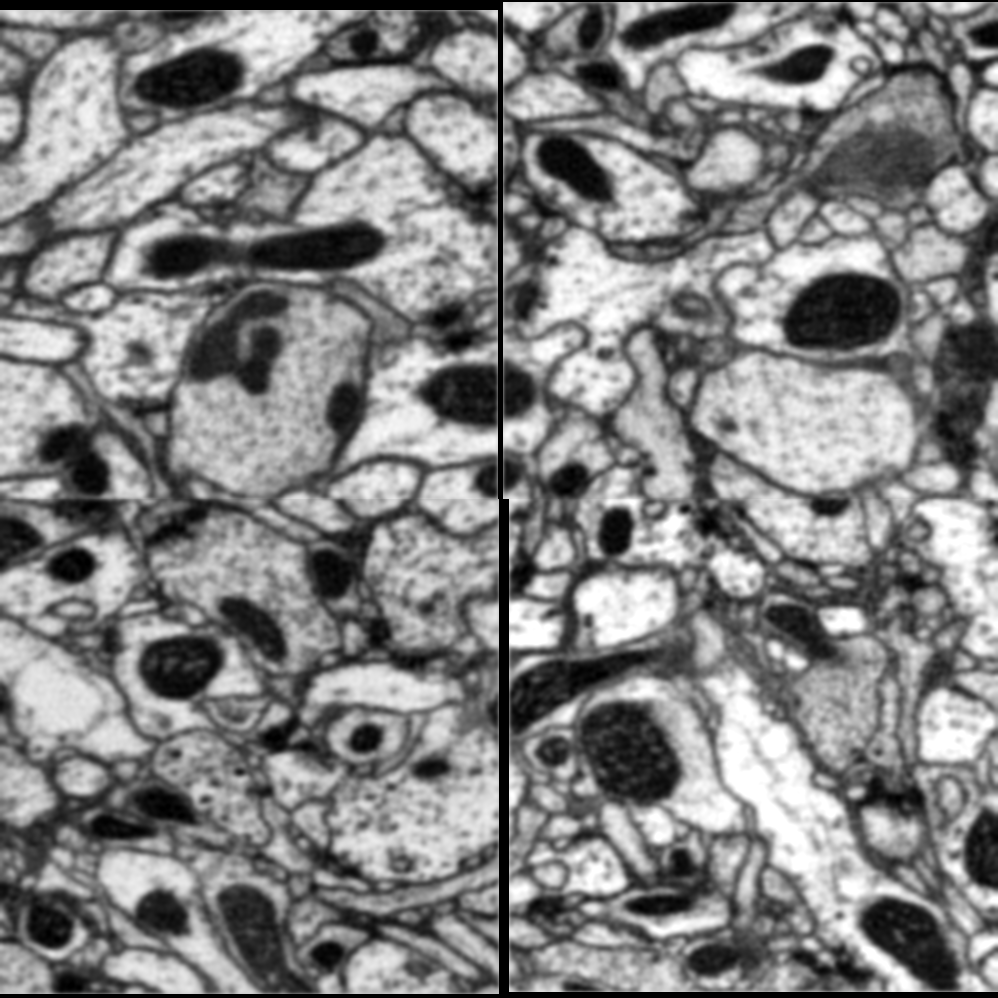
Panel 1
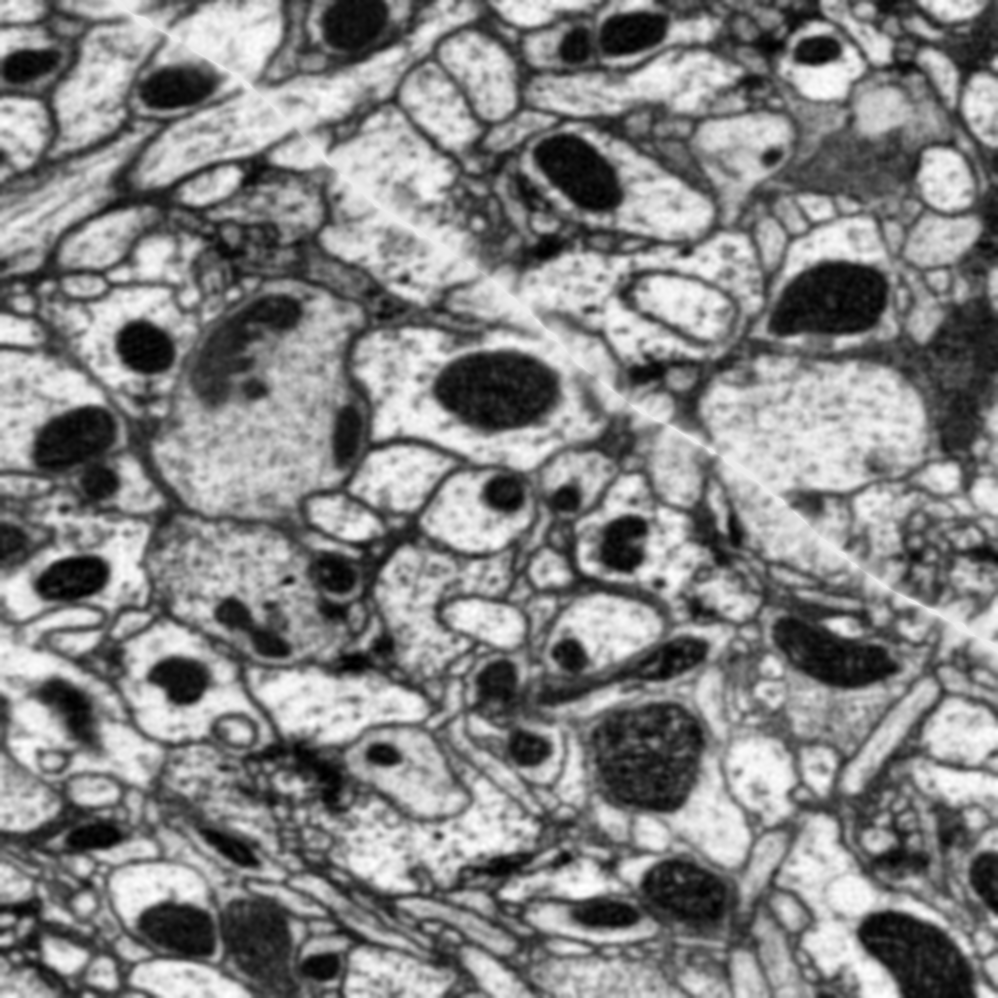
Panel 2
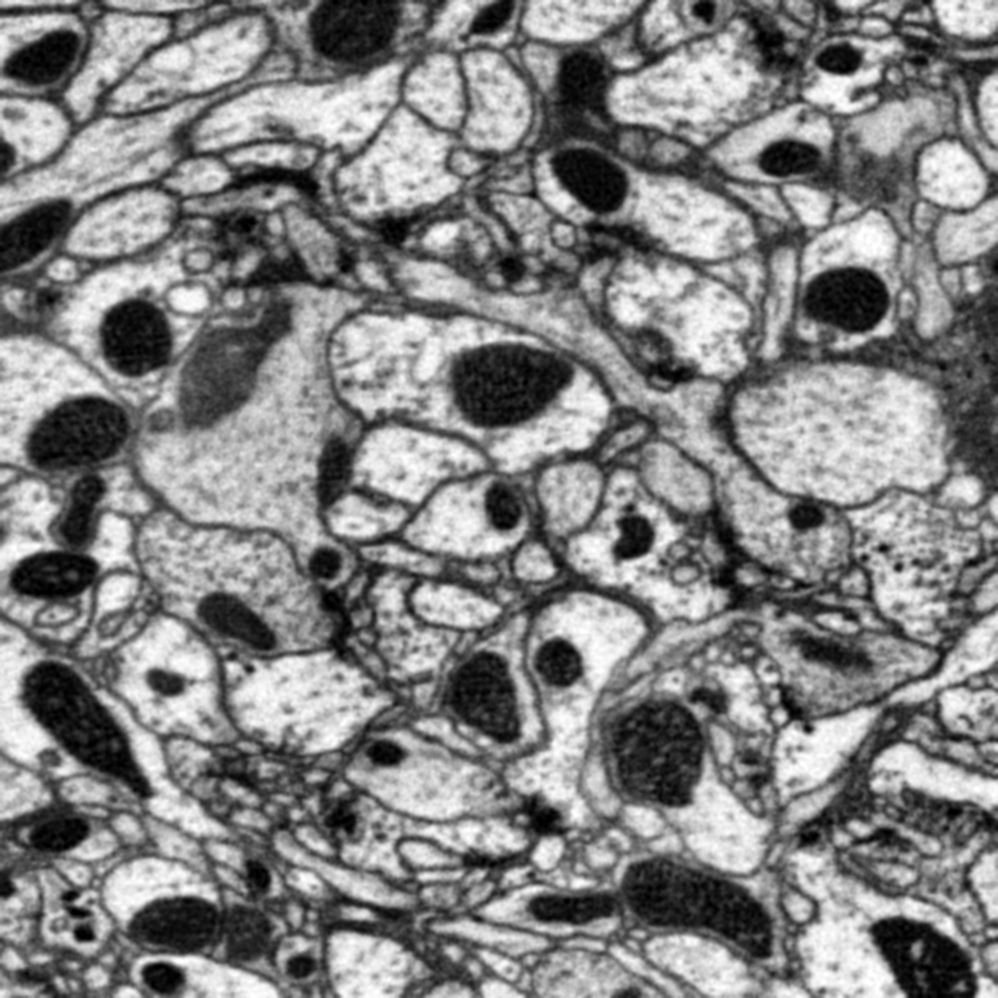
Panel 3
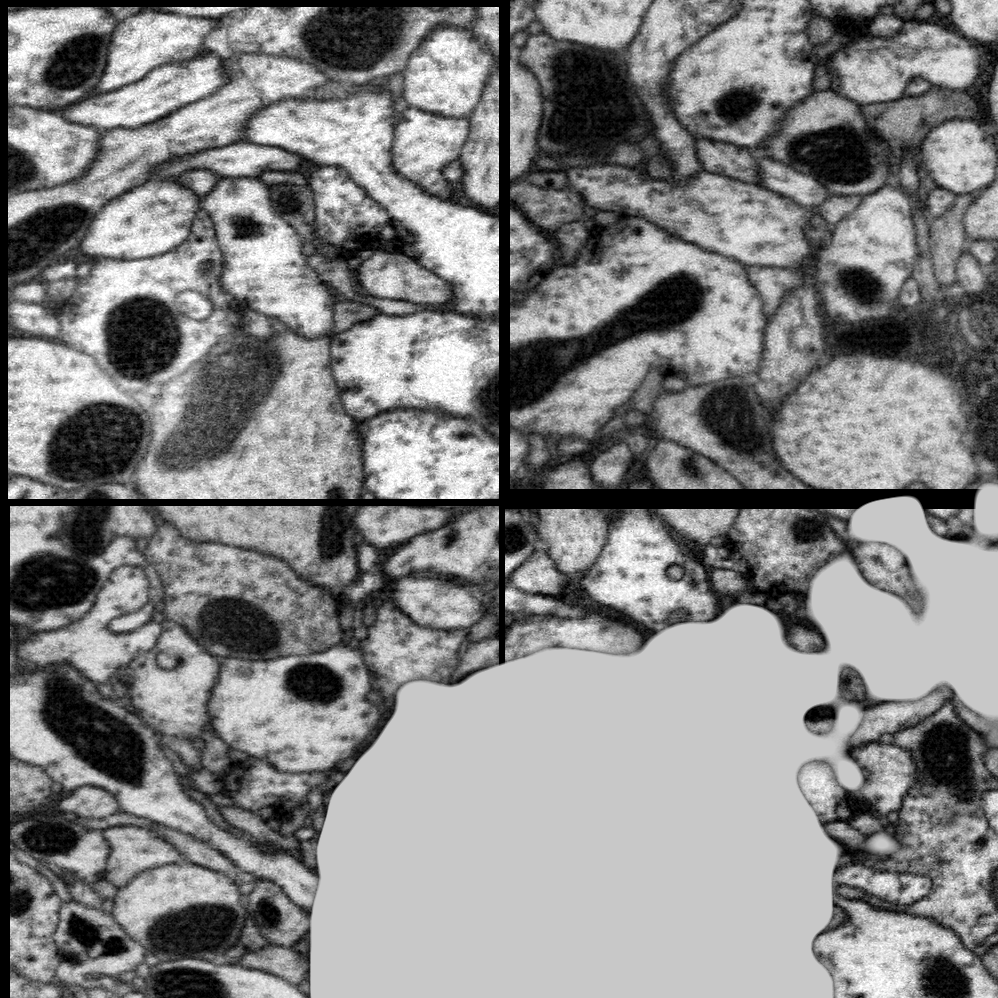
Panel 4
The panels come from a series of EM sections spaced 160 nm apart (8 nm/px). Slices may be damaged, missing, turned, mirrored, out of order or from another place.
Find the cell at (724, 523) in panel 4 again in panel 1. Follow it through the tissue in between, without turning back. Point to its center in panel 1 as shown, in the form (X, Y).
(649, 422)

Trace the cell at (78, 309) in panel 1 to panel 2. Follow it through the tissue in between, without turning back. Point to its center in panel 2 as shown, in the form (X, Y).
(84, 287)

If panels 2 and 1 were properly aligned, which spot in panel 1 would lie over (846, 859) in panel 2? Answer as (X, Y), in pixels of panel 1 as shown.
(849, 847)

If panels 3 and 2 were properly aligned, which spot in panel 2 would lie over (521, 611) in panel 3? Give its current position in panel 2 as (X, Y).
(528, 616)

